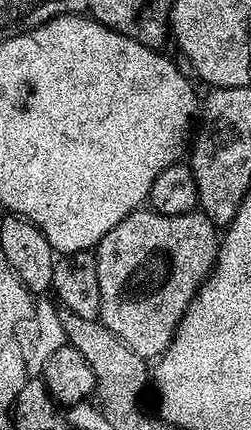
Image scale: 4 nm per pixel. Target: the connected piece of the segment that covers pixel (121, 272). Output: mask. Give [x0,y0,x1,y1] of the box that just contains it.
[96,207,218,359]

